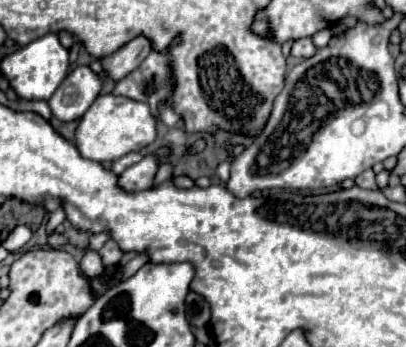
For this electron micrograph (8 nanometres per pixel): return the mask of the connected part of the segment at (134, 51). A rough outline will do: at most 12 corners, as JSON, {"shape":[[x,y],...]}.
{"shape":[[137,36],[115,54],[103,68],[121,80],[153,50],[147,36]]}

